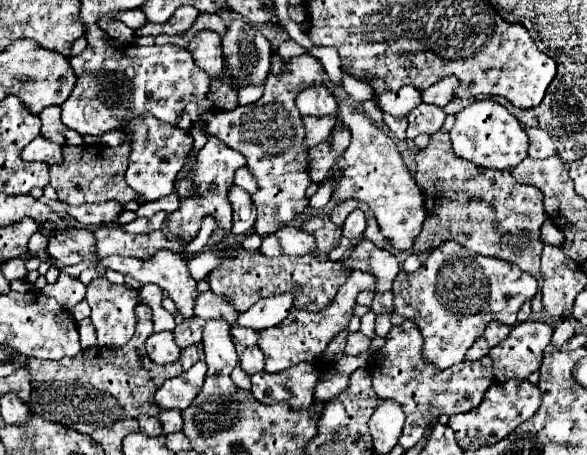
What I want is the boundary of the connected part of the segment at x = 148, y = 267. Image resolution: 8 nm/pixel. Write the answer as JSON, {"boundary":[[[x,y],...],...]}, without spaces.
{"boundary":[[[158,250],[158,254],[154,254],[150,260],[142,260],[142,258],[124,258],[124,256],[108,256],[108,258],[102,258],[100,262],[92,262],[90,264],[92,268],[110,268],[110,270],[116,270],[124,276],[130,276],[134,278],[136,282],[140,284],[146,284],[146,282],[154,282],[158,284],[162,290],[166,290],[170,294],[170,298],[174,300],[176,308],[180,310],[180,314],[184,318],[190,318],[192,316],[192,306],[194,306],[194,298],[198,296],[198,290],[196,290],[196,280],[190,276],[188,272],[188,266],[186,266],[186,260],[180,252],[172,252],[172,250]]]}

